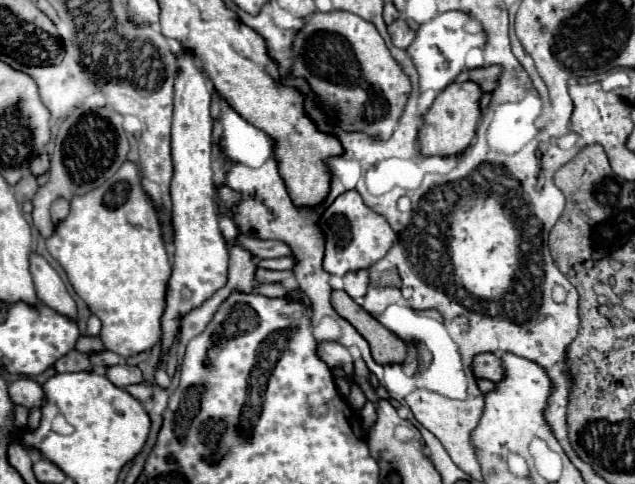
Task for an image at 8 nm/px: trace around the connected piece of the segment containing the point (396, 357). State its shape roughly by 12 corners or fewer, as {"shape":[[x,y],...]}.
{"shape":[[343,290],[335,312],[351,322],[379,364],[403,364],[407,342],[381,326]]}

